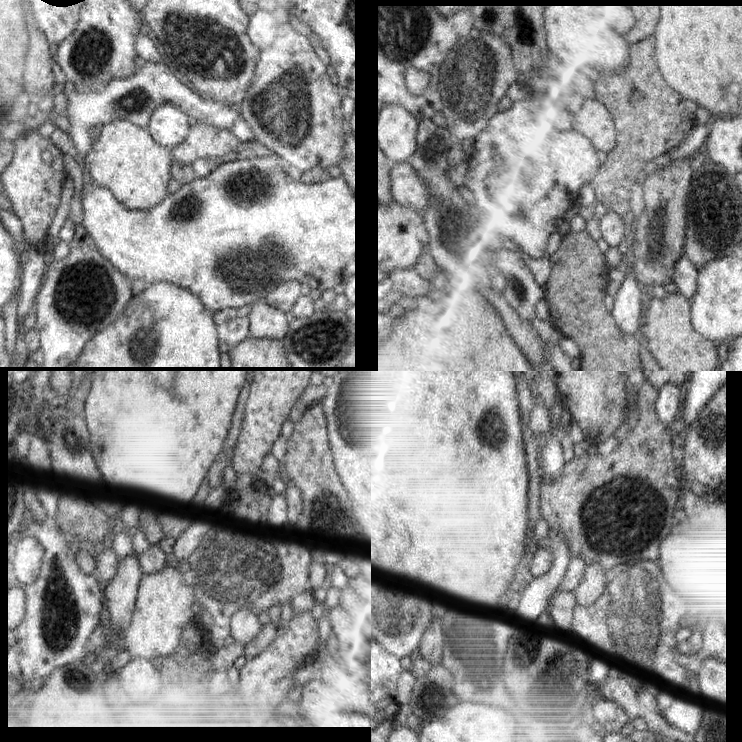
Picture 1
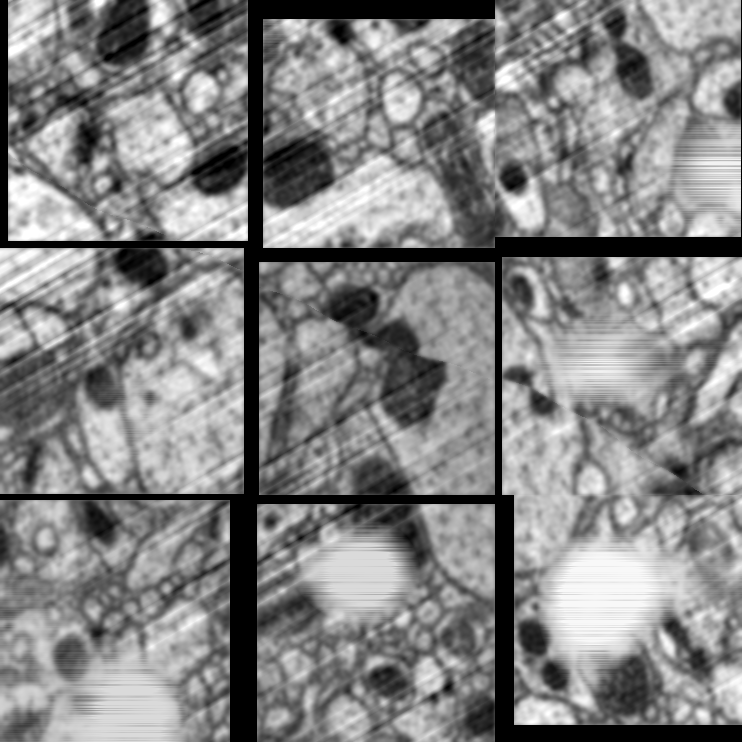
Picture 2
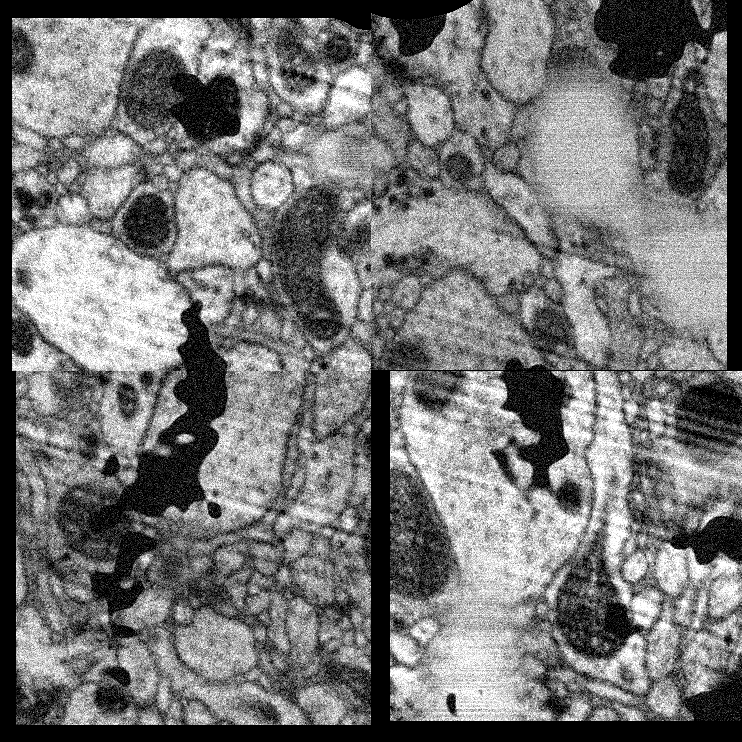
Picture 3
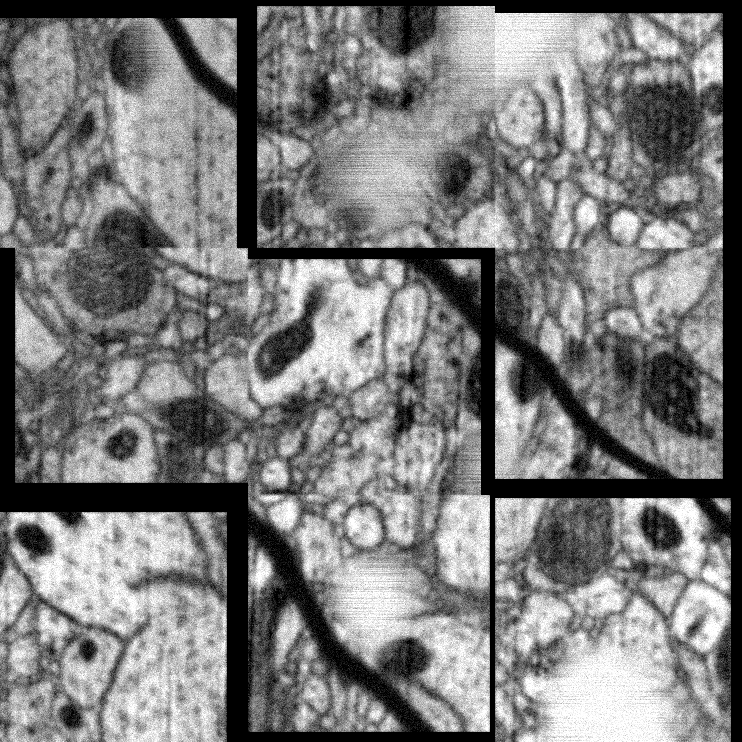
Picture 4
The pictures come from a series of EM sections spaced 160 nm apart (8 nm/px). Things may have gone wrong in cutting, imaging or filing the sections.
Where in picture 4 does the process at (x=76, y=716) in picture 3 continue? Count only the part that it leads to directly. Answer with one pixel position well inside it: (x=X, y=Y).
(x=110, y=469)

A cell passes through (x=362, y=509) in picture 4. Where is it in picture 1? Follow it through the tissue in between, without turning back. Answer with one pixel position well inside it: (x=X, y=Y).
(x=395, y=131)

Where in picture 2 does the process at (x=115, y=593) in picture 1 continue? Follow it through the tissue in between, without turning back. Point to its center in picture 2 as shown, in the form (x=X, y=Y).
(x=128, y=642)

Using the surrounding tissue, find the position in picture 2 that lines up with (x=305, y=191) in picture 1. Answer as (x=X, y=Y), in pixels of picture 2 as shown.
(x=338, y=170)

